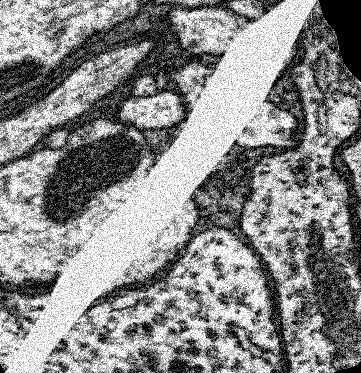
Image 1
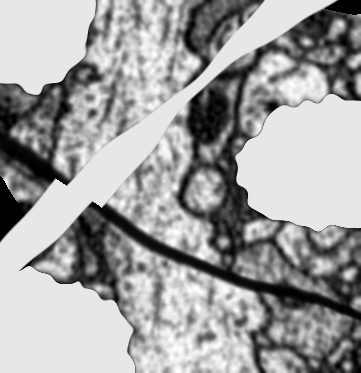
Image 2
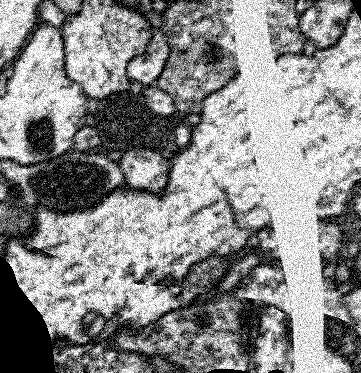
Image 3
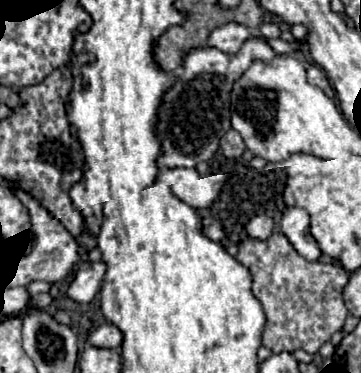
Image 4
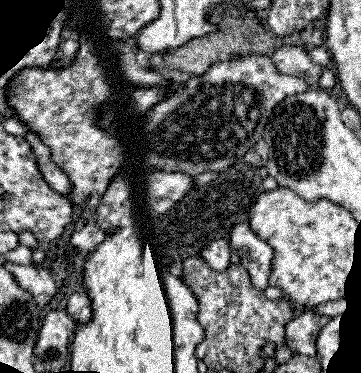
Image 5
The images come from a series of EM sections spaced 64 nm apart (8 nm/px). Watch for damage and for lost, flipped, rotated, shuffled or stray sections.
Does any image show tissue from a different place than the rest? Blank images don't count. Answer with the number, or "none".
1

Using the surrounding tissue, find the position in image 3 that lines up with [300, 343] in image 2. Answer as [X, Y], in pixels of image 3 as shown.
[290, 21]

